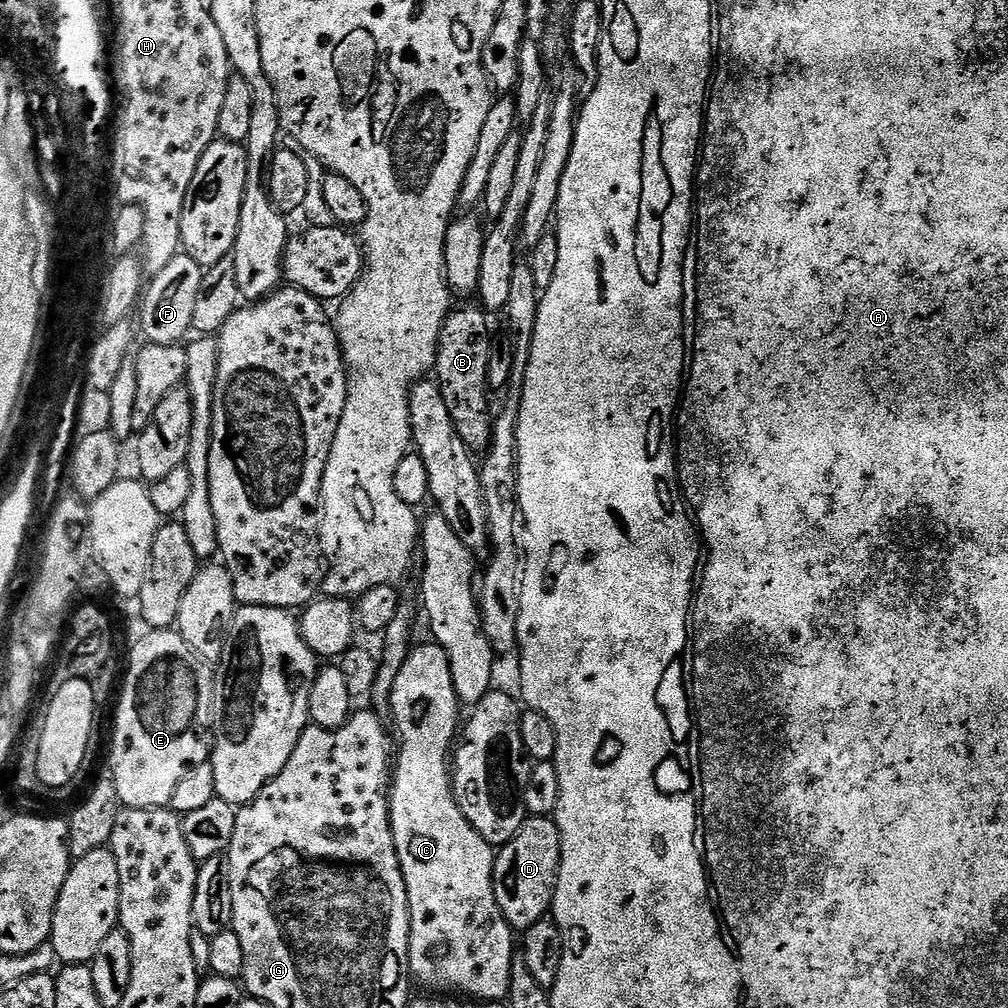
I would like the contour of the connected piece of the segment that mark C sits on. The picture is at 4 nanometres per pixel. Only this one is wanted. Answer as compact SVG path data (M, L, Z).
M435 642L427 643L420 645L417 643L409 651L406 662L402 662L402 670L398 670L398 678L394 678L394 690L392 691L392 703L390 705L390 717L392 716L393 722L396 723L396 732L400 735L400 757L397 760L395 757L394 760L394 783L390 788L390 807L392 809L392 837L394 838L394 846L396 847L398 862L406 882L406 894L408 895L408 917L410 918L408 971L415 983L417 980L418 983L433 988L436 991L433 993L436 994L459 994L464 998L473 996L476 1000L500 1000L500 1002L504 1002L507 1001L508 991L510 990L510 974L512 973L512 957L514 955L514 949L512 949L514 929L506 922L494 894L494 878L492 875L494 874L496 852L493 845L486 843L478 834L478 830L474 830L470 826L470 822L462 814L456 796L452 792L450 753L453 751L454 741L458 736L462 705L456 698L454 678L450 674L450 662L446 650L442 650L439 644Z

